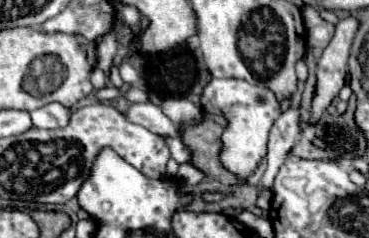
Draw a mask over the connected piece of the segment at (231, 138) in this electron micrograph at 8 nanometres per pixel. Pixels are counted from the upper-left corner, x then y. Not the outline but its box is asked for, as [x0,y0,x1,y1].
[201,79,281,179]

